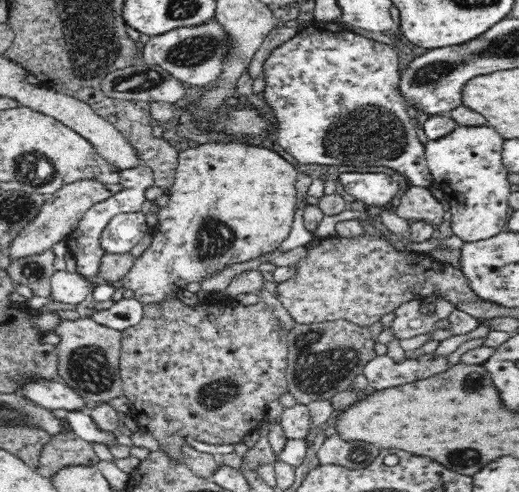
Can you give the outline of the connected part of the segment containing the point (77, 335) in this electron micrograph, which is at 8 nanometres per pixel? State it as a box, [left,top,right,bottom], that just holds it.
[53,315,124,403]

